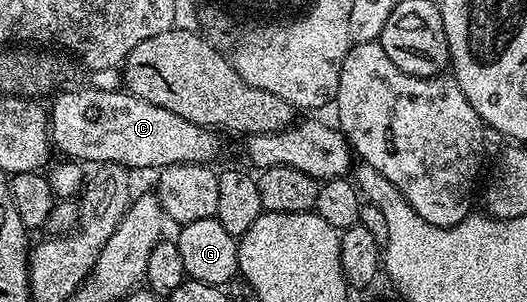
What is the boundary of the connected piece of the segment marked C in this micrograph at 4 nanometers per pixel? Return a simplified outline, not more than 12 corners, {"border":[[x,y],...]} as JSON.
{"border":[[123,89],[51,99],[55,149],[137,172],[220,154],[215,129]]}

